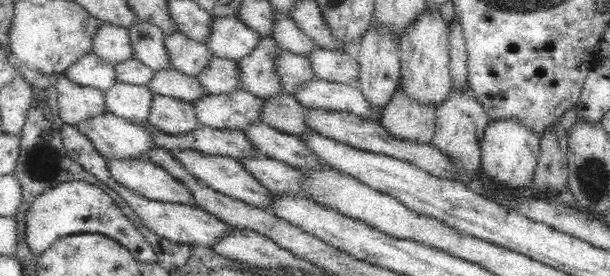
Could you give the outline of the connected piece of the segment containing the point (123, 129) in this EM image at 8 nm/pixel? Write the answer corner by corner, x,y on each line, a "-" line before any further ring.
108,109
79,120
75,127
78,132
81,132
90,140
92,146
96,148
102,157
142,157
146,149
155,145
151,141
149,134
141,126
116,116

